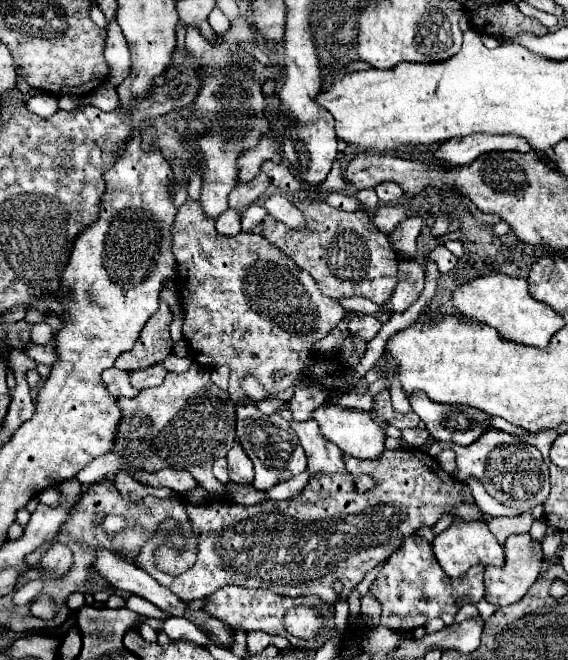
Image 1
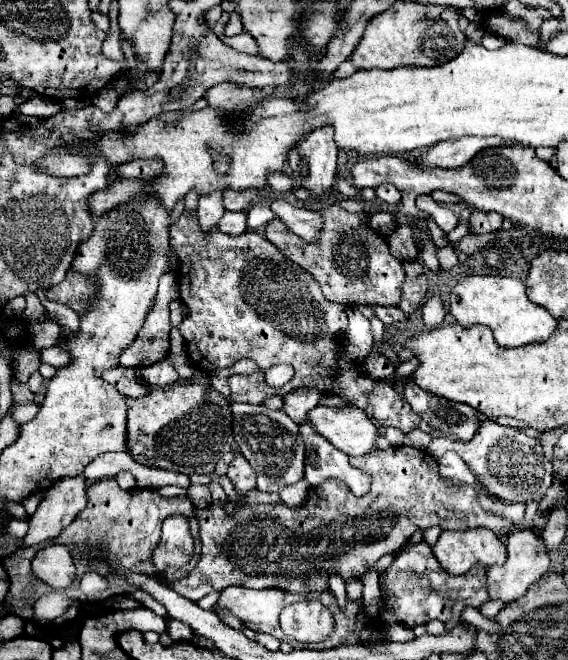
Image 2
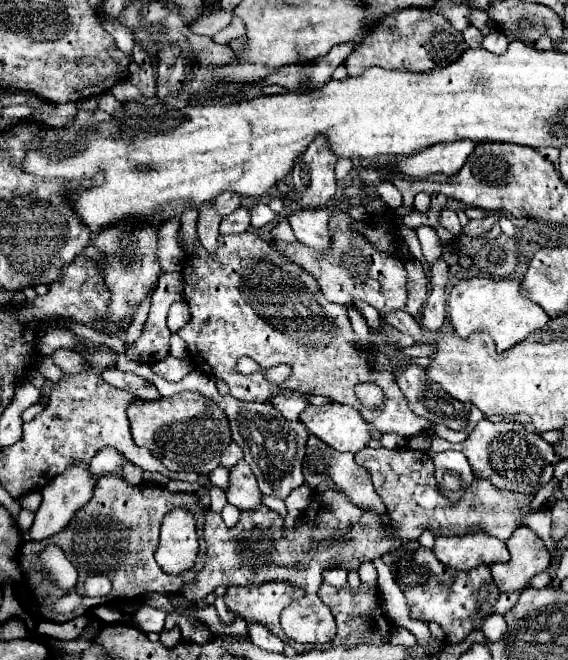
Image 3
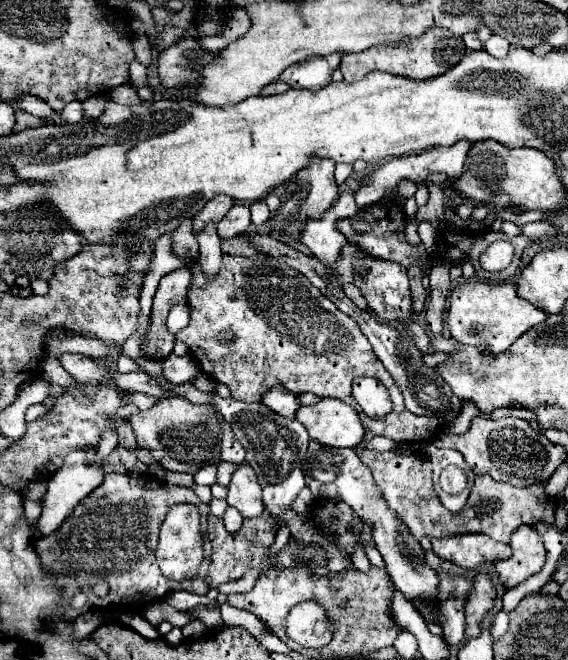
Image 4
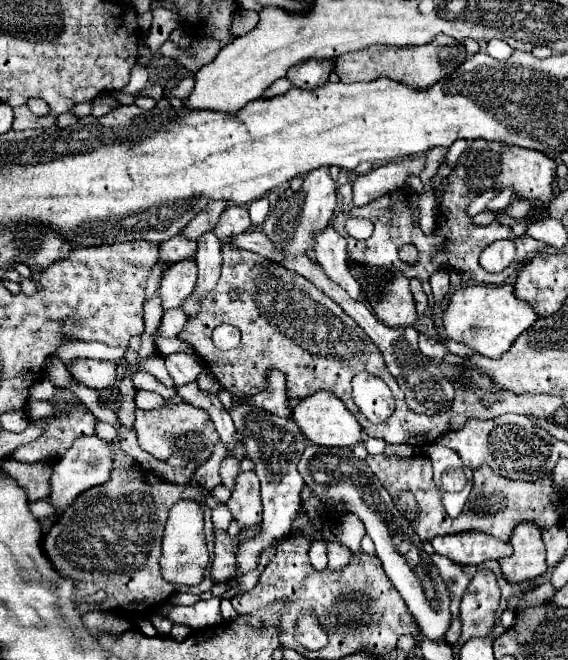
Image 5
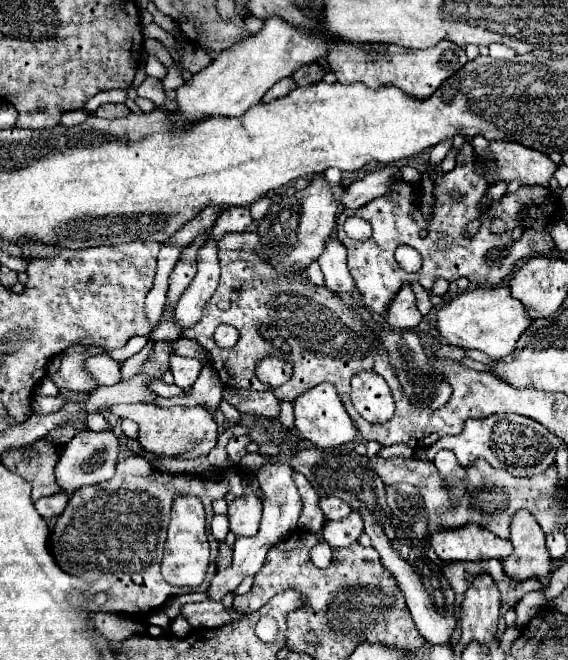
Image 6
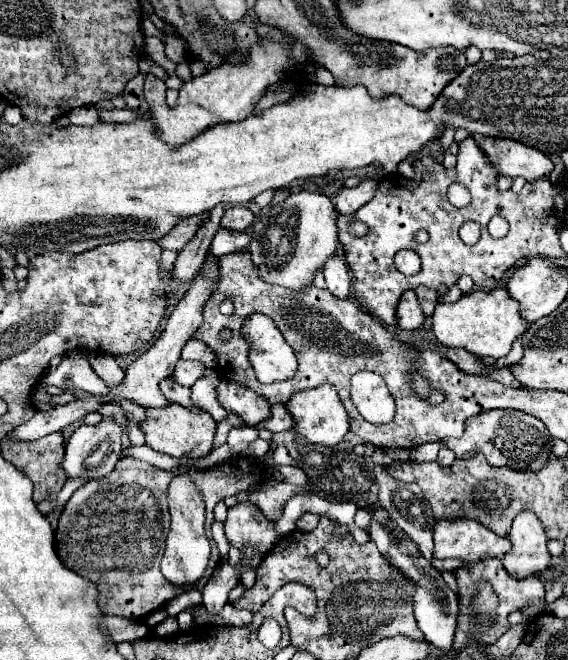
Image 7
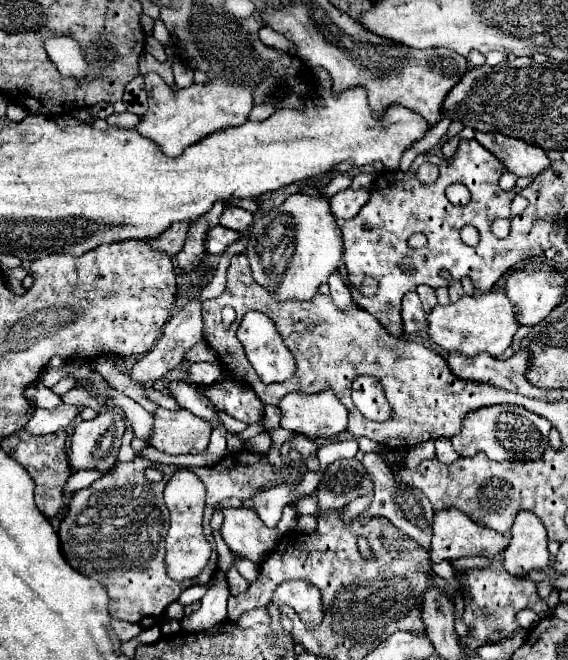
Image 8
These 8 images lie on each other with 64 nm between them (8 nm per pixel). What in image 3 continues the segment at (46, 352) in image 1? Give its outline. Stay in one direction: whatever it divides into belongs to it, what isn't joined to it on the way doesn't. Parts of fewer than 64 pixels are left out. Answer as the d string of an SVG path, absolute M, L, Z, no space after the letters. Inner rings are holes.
M56 350L52 356L54 364L58 364L66 374L76 374L76 372L84 372L86 370L86 358L80 352L74 350Z

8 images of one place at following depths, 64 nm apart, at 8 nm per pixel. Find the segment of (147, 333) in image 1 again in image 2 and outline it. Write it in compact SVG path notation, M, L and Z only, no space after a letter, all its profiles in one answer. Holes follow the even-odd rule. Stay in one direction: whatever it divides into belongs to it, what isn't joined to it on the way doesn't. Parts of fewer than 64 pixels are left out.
M166 272L160 278L152 312L148 312L148 320L144 320L144 328L138 332L134 344L122 352L120 366L152 366L154 362L160 362L168 356L170 302L180 298L178 290L178 278L174 272Z

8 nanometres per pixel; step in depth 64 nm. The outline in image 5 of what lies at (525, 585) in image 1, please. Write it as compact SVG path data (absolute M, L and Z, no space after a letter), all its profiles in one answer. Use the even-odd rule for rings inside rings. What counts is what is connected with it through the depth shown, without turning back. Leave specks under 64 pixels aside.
M520 522L510 538L514 554L500 560L502 574L508 582L524 582L540 578L546 564L546 550L542 542L542 530L534 522Z

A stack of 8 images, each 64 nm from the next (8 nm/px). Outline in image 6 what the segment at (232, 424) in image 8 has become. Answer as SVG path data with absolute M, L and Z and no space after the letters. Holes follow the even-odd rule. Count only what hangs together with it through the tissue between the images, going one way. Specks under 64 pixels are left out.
M204 366L204 376L198 376L196 384L192 386L190 394L180 396L180 398L158 398L158 402L154 402L156 406L174 406L174 404L182 404L182 406L204 406L208 410L216 410L220 408L222 402L222 382L216 376L216 370L212 370L210 366Z

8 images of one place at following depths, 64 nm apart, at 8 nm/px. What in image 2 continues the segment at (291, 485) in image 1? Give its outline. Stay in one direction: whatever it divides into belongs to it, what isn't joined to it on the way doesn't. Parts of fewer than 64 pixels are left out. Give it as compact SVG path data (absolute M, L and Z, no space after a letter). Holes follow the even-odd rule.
M302 478L302 480L298 480L296 484L282 488L282 490L280 490L280 498L282 498L282 502L284 502L286 506L296 508L296 506L302 506L302 504L304 504L308 492L310 492L310 484Z

